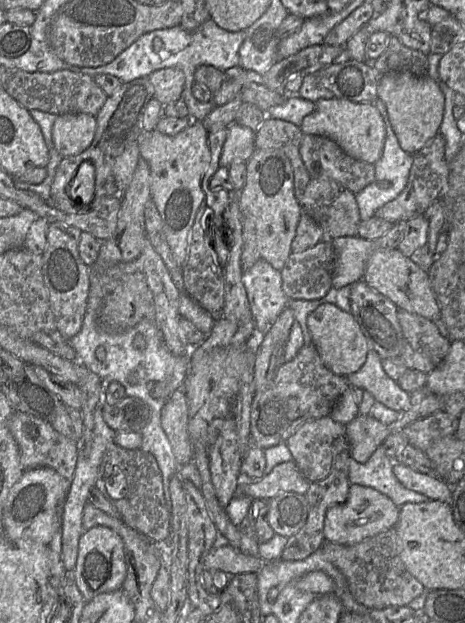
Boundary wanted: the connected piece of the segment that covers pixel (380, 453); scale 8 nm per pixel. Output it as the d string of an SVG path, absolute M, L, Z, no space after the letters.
M379 446L366 463L349 459L349 482L372 487L389 497L395 505L421 503L430 499L416 491L404 487L393 472L395 460L388 457L384 447Z

